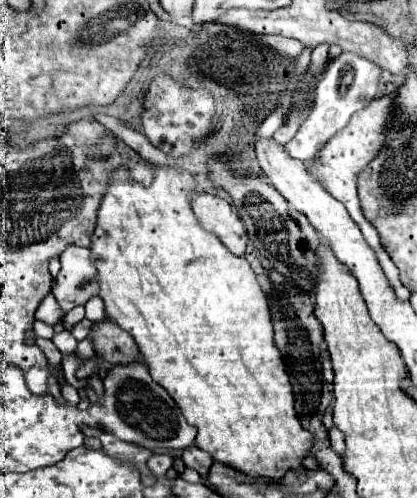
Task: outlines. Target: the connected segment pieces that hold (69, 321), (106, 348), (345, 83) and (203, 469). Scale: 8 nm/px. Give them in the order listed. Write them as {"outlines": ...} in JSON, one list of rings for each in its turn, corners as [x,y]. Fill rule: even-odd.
{"outlines":[[[[84,306],[72,308],[72,310],[66,312],[66,316],[64,316],[64,328],[66,328],[66,330],[72,330],[74,324],[78,324],[82,318],[84,318]]],[[[112,320],[96,322],[90,330],[90,336],[94,340],[96,354],[100,354],[112,366],[140,360],[140,352],[132,336]]],[[[342,52],[336,60],[332,60],[332,64],[328,66],[328,70],[324,72],[322,80],[316,86],[316,102],[314,102],[314,108],[312,108],[308,120],[300,126],[296,136],[284,146],[284,150],[288,150],[288,154],[290,154],[290,158],[308,162],[312,158],[312,154],[316,154],[316,150],[328,138],[332,138],[332,134],[336,134],[340,128],[344,128],[348,124],[350,116],[356,110],[370,104],[370,100],[378,94],[380,76],[382,76],[380,66],[376,66],[374,62],[368,62],[366,58],[360,58],[358,54]]],[[[196,446],[186,448],[182,452],[182,460],[184,460],[186,466],[190,466],[190,468],[194,468],[194,470],[200,472],[202,482],[204,482],[204,474],[208,474],[208,466],[212,466],[212,462],[214,462],[212,458],[208,458],[208,454],[204,450],[200,450]]]]}

